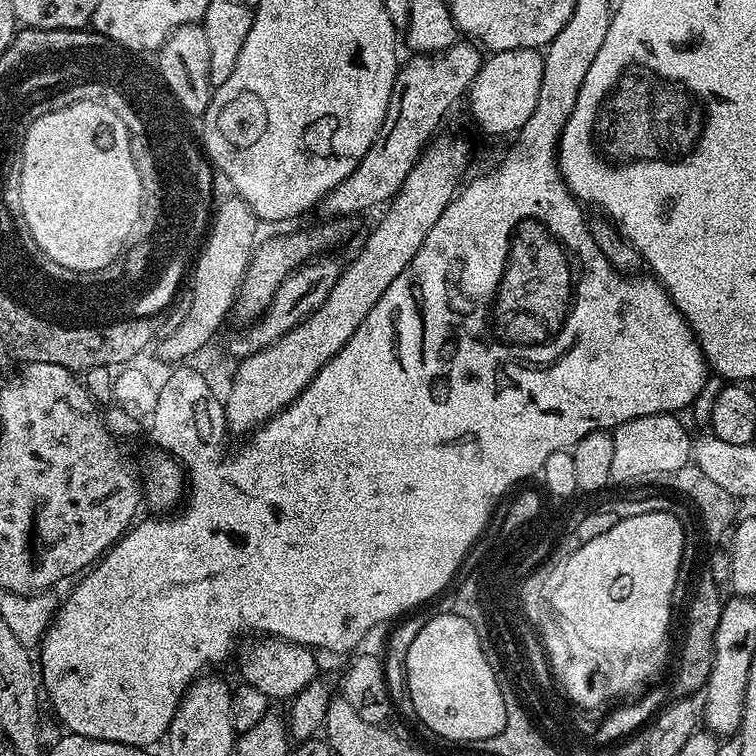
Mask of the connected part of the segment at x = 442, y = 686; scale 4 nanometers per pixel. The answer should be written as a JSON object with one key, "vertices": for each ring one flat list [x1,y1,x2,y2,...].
{"vertices":[[454,611,429,615,428,621,415,635,409,653,406,654,405,678,415,719,420,719,425,729,433,731,444,742,450,740,473,742,488,739,504,730,507,718,506,706,503,705,497,679,494,678,494,672,486,660,474,626,466,619,456,616]]}

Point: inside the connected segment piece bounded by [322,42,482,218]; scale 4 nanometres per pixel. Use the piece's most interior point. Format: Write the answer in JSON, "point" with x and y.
{"point":[427,87]}

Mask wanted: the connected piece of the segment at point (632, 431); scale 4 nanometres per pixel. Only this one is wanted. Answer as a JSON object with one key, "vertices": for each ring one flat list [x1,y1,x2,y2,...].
{"vertices":[[663,412,653,416,622,422,612,432,614,459,610,465,611,483,632,484,647,476,666,478,674,470,684,468,692,460,693,437,676,421,675,415]]}

